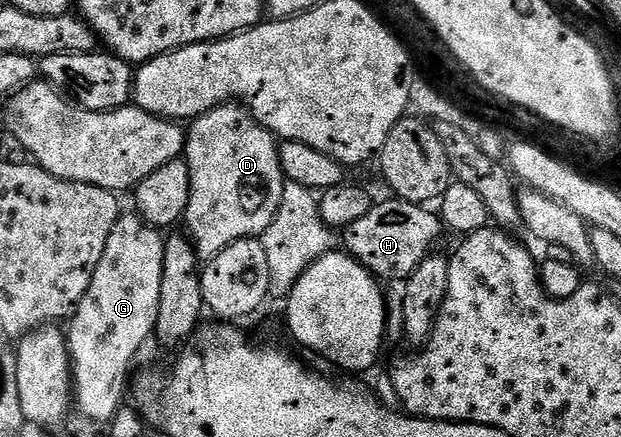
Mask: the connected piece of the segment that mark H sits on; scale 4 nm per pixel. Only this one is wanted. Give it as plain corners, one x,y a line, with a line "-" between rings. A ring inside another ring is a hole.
398,197
391,201
377,201
366,216
354,220
354,224
342,231
343,249
377,279
387,281
408,279
414,268
437,249
436,241
442,231
440,216
435,209
419,202
403,202

